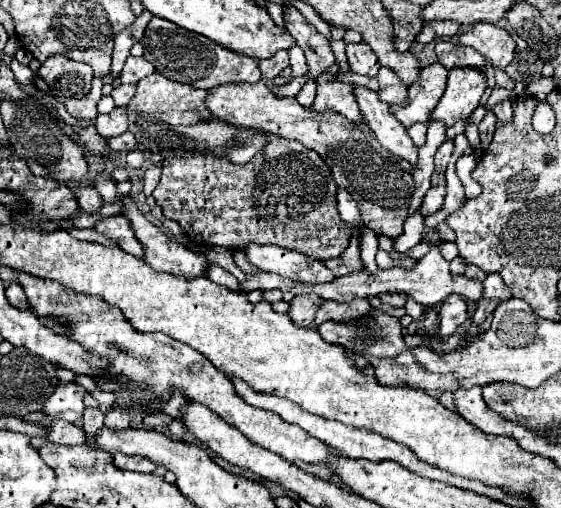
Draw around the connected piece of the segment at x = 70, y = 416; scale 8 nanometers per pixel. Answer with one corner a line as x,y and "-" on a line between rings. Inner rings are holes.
60,383
42,407
42,411
52,419
62,419
74,425
82,423
84,413
84,395
88,391
76,383

